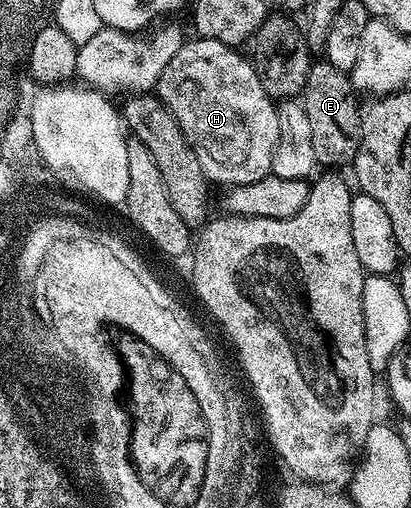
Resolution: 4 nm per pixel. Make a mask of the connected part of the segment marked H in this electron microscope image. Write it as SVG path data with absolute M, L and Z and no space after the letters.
M194 36L186 40L175 53L175 59L167 63L167 71L158 79L156 96L175 115L190 147L199 159L206 178L210 182L232 187L262 181L273 172L273 160L279 143L278 106L263 91L263 83L257 74L256 64L249 61L234 46L224 45L215 39Z

